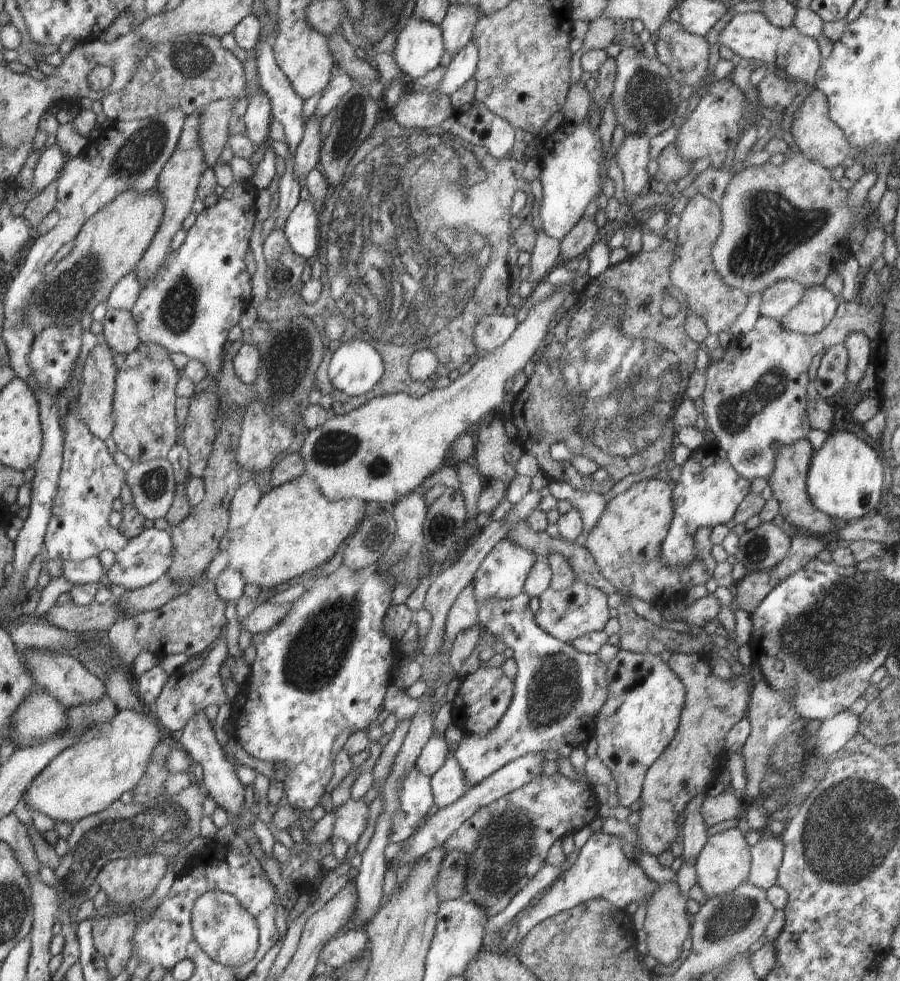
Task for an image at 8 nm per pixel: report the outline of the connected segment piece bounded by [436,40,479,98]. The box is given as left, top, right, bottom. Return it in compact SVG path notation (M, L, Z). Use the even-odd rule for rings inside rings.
M473 40L467 43L462 51L455 53L452 62L446 68L443 80L437 87L438 96L450 97L455 94L470 78L474 77L479 62L479 53Z

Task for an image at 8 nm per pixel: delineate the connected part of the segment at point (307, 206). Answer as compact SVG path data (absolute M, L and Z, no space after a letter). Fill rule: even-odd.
M300 200L290 214L283 231L290 249L296 255L302 256L306 262L315 259L319 248L318 216L310 200Z

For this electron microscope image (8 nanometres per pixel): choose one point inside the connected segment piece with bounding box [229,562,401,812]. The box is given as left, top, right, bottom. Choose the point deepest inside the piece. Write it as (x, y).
(325, 667)

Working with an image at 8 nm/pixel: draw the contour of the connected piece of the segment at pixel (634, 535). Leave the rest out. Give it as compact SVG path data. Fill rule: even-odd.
M654 478L642 480L608 502L598 524L590 530L584 547L593 557L602 577L627 598L650 603L654 598L660 598L666 588L686 592L688 588L705 585L715 572L716 563L711 556L714 530L701 527L694 540L695 552L690 556L693 561L687 567L671 569L663 563L661 546L672 520L673 501L668 484Z

